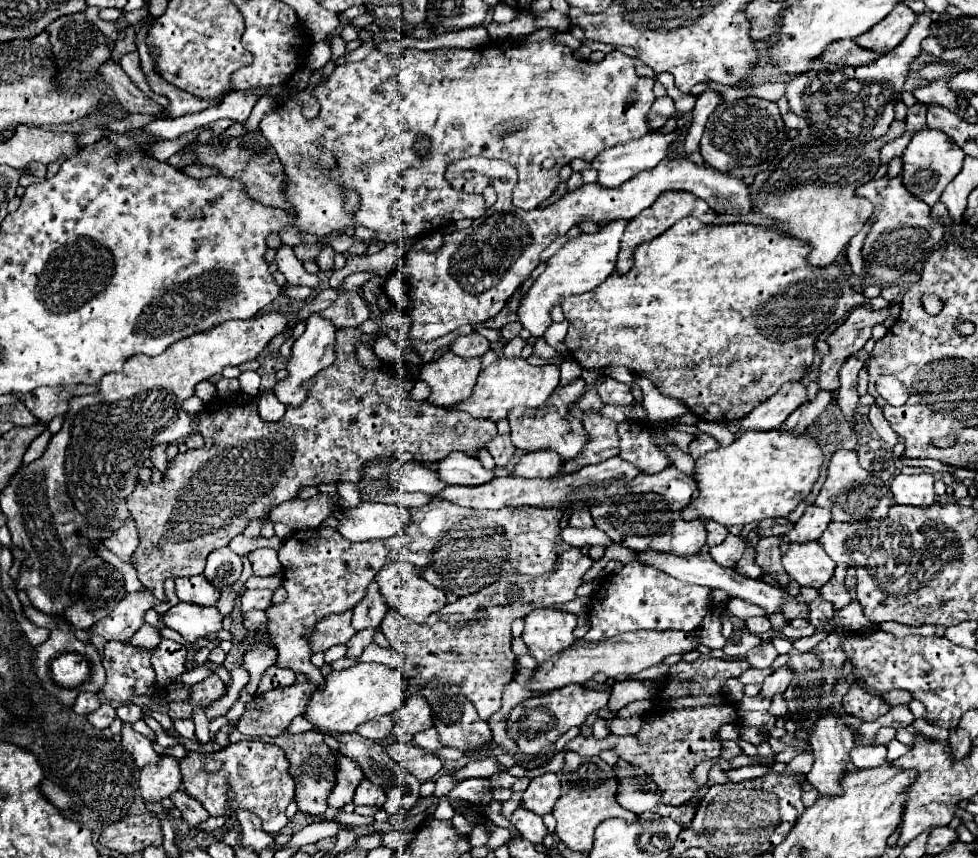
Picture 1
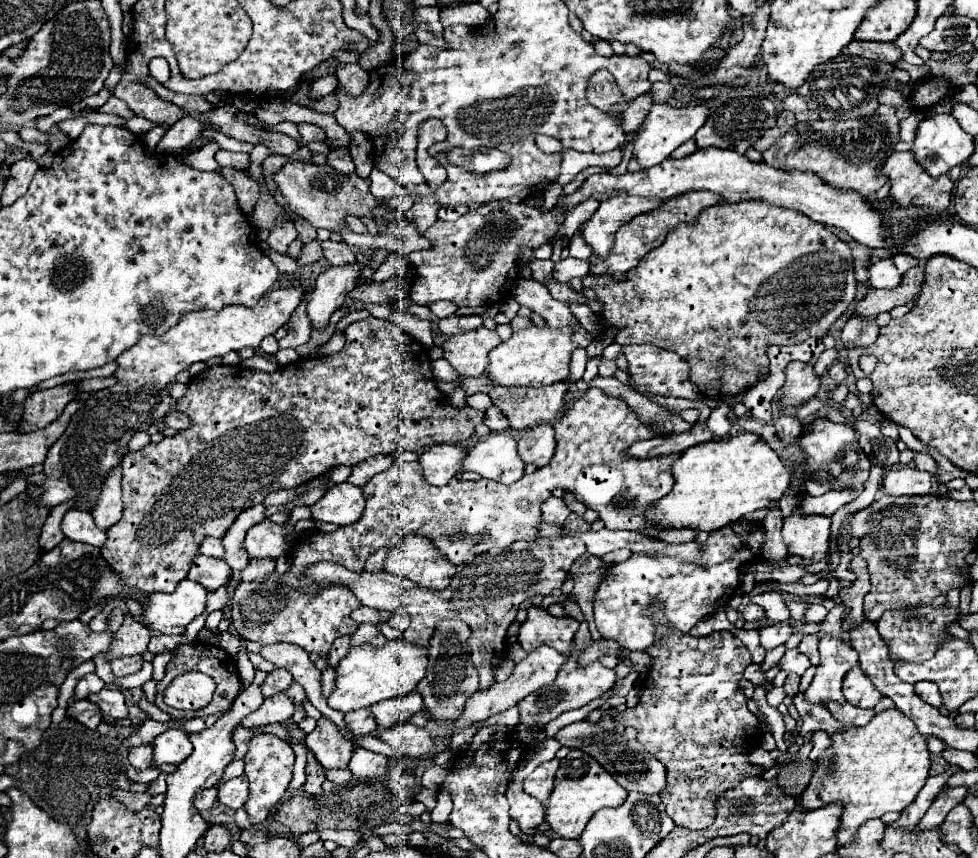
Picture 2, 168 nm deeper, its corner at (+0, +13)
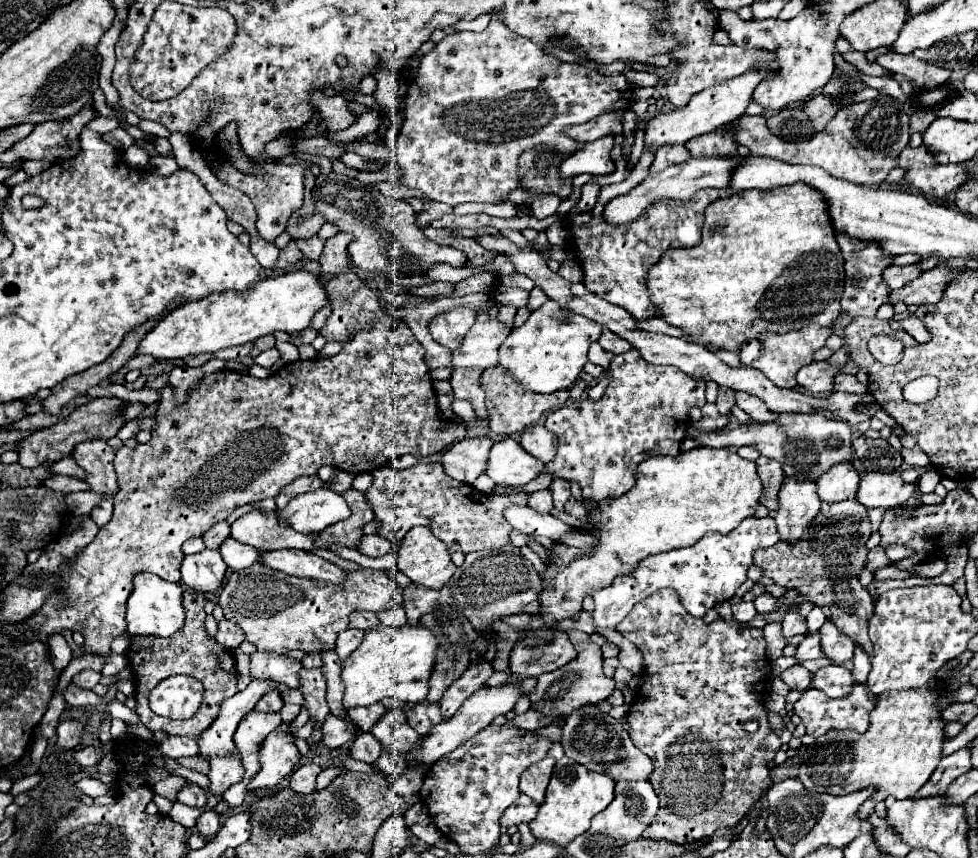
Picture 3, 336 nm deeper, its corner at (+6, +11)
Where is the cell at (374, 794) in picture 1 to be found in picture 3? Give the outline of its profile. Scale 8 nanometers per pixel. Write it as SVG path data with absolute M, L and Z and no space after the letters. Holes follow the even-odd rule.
M359 733L351 745L349 755L363 763L375 763L381 755L381 743L371 733Z

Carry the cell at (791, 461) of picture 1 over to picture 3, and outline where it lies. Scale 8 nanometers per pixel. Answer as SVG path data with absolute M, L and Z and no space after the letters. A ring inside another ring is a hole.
M695 447L691 451L679 453L679 455L663 455L663 457L649 457L643 461L637 469L637 483L631 491L627 491L623 497L617 499L605 499L601 505L591 509L587 523L593 523L595 529L593 535L599 535L601 543L593 547L591 551L579 551L573 547L563 547L557 543L557 547L551 553L551 561L547 563L547 571L543 577L543 595L541 601L541 613L545 615L545 621L533 621L527 629L531 633L529 643L541 643L551 639L549 625L557 619L573 617L581 611L581 601L587 593L597 591L599 587L605 587L615 579L615 575L623 575L639 563L637 559L643 559L647 555L689 547L695 545L699 539L703 539L707 533L729 533L733 531L743 519L751 517L757 509L757 503L763 493L763 483L757 475L755 461L743 459L737 453L729 449L707 449L707 447Z

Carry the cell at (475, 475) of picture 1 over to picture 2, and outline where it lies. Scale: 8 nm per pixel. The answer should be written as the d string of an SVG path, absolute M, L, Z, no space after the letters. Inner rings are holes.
M491 433L489 439L477 443L469 451L469 455L463 461L463 469L465 471L475 471L475 473L483 475L485 479L511 485L511 483L519 481L525 475L525 461L519 457L519 453L517 453L517 441L511 435L507 435L507 433Z

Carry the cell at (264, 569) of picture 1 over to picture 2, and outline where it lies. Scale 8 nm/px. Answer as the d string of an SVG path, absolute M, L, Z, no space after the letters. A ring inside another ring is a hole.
M263 519L261 523L253 525L245 537L245 549L249 557L281 557L285 553L285 523L273 523Z

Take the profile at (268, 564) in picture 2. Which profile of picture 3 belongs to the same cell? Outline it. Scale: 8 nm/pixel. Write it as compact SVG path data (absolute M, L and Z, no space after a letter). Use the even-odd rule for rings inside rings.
M231 537L223 543L223 547L219 551L221 551L227 567L231 567L233 571L243 571L261 559L261 551L257 551L251 545L241 545Z

